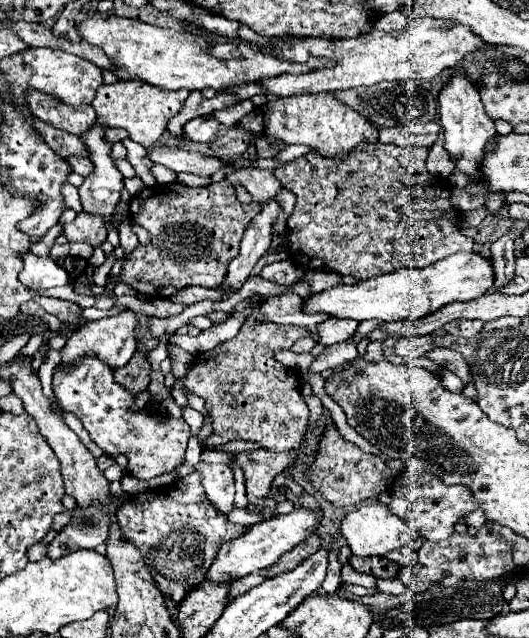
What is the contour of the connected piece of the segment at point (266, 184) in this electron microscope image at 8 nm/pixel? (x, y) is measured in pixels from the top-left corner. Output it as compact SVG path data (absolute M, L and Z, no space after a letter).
M251 166L239 168L227 174L225 180L235 188L243 186L259 204L273 200L281 190L281 182L277 182L277 178L273 176L273 170L263 170L263 168L251 168Z

